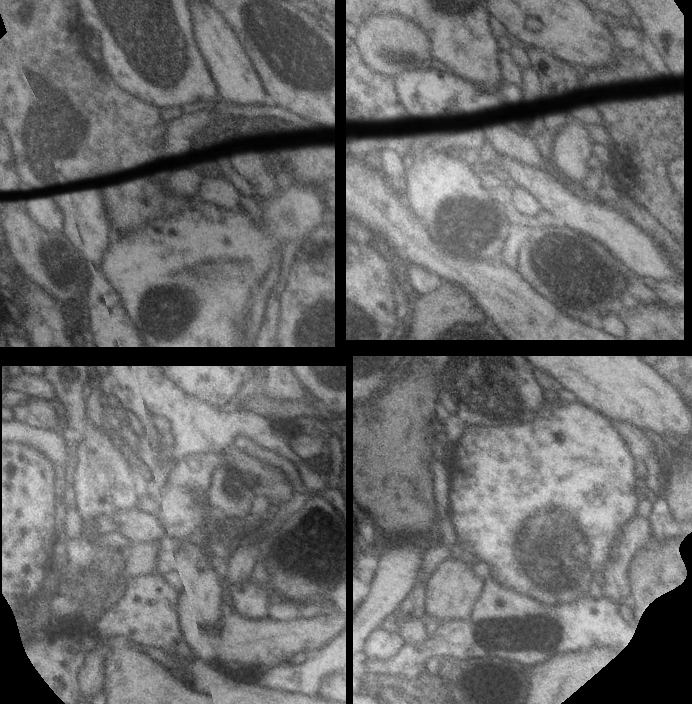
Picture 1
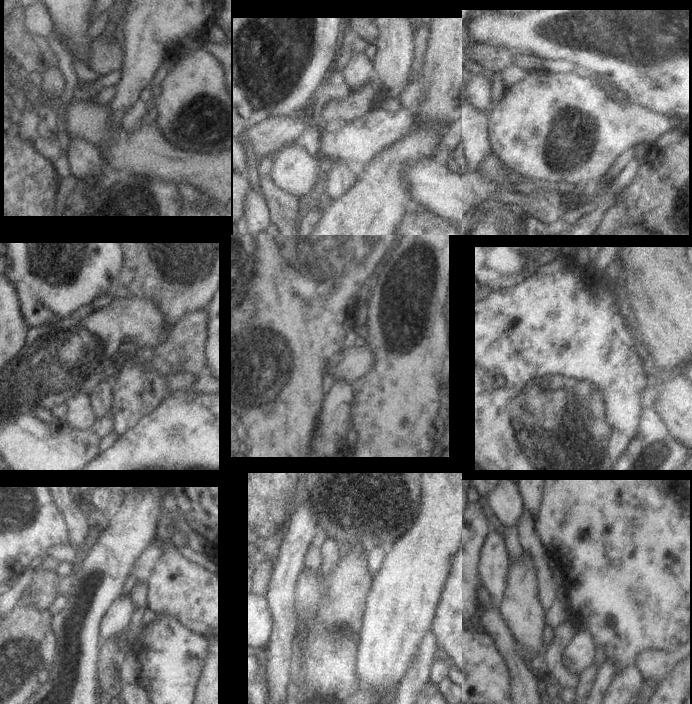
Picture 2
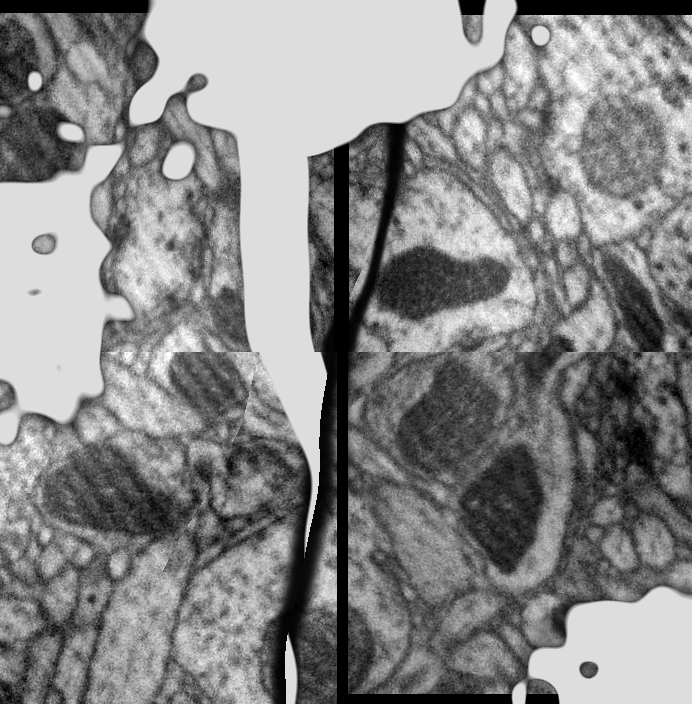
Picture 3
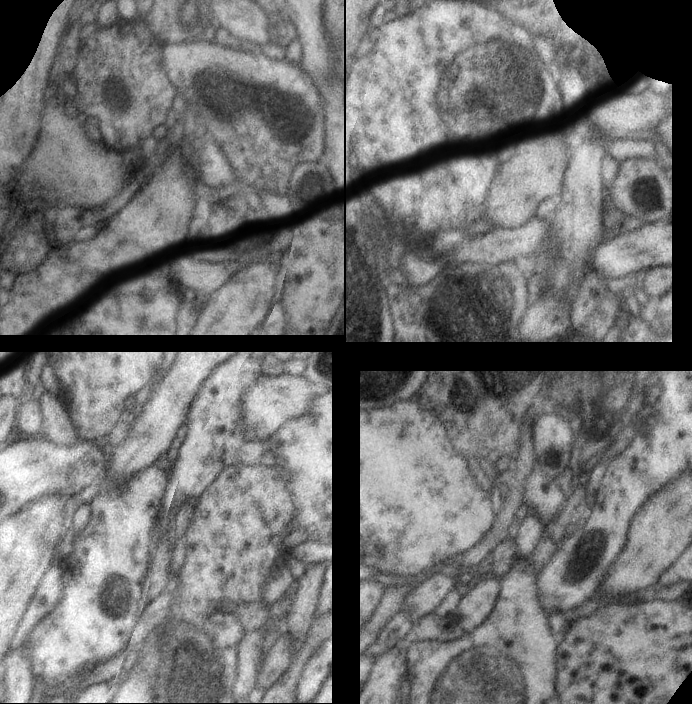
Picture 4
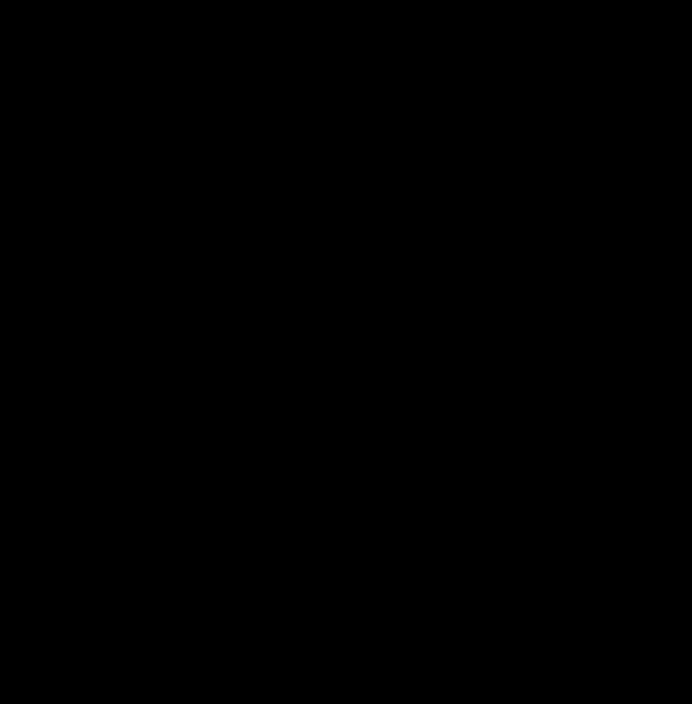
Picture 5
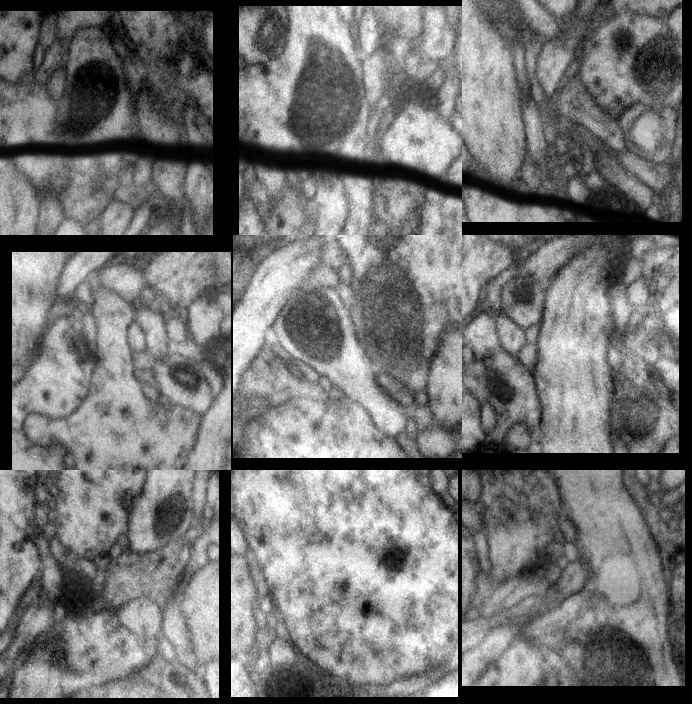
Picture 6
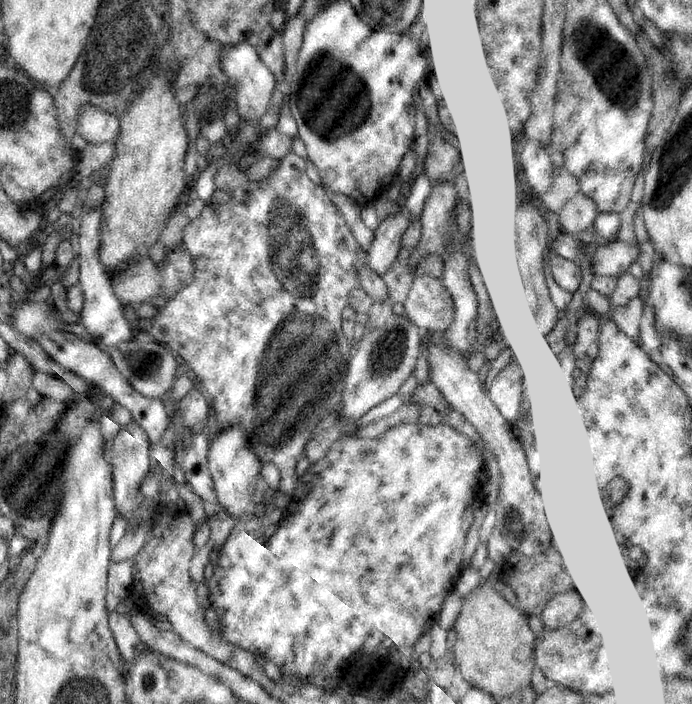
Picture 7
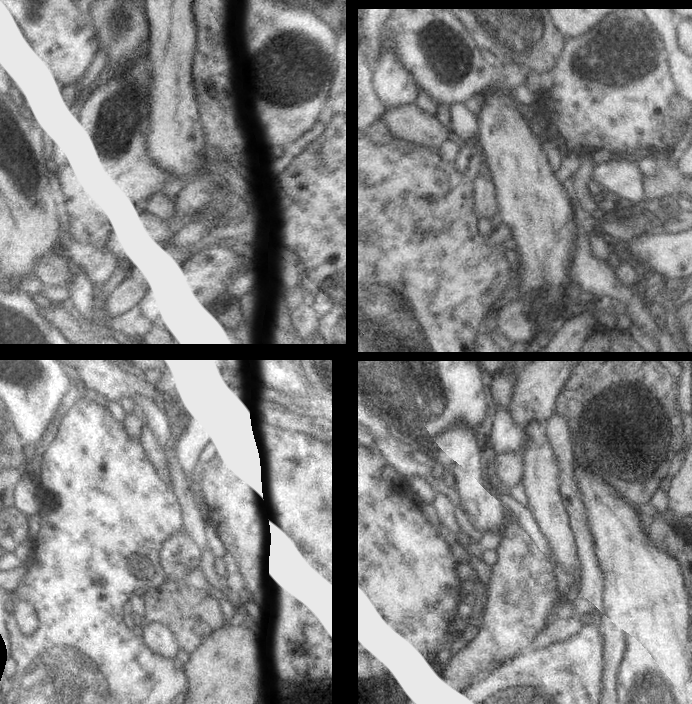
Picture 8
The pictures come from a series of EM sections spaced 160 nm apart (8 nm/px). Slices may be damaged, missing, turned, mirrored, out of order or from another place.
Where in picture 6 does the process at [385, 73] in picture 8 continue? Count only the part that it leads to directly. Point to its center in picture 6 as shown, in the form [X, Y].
[438, 40]

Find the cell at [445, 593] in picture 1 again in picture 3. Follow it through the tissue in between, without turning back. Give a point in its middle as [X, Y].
[485, 657]

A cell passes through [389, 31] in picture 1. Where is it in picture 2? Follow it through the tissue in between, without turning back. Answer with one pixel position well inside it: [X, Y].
[351, 364]

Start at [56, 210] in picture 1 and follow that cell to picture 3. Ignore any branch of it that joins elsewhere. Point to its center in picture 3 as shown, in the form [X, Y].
[469, 137]

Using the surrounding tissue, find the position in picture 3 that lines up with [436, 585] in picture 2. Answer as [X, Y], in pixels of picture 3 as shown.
[171, 600]

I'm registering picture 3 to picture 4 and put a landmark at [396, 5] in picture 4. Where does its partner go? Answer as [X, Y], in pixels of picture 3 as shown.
[187, 684]

